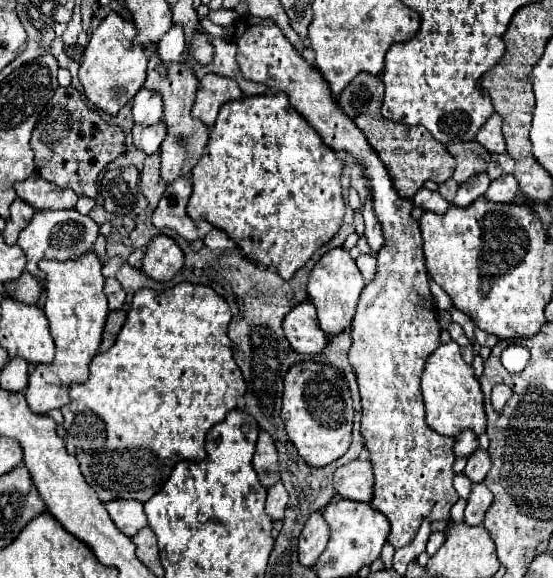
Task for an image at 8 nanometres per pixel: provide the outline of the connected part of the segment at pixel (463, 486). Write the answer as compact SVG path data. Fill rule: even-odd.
M459 473L459 475L455 475L455 479L453 479L453 487L455 487L455 491L459 493L459 497L467 499L469 489L471 489L471 481L469 481L463 473Z

